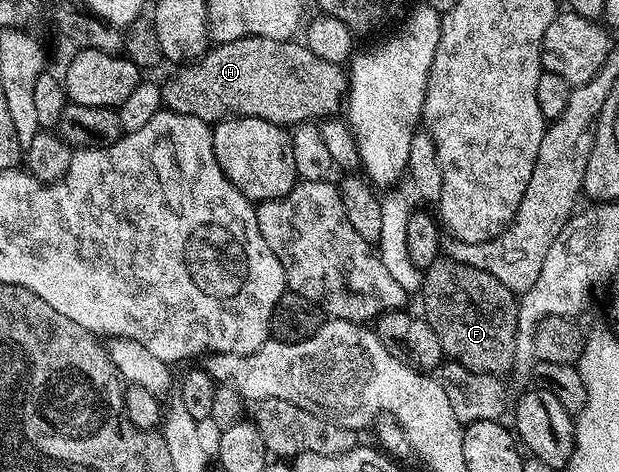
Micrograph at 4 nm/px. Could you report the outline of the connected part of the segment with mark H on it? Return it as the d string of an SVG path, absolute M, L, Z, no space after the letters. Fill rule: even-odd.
M244 36L235 42L210 47L197 61L178 67L169 81L164 81L161 98L164 107L171 112L187 114L212 126L219 120L230 120L232 116L263 118L272 124L300 126L318 118L333 118L342 111L347 100L347 72L340 64L323 62L303 42L296 39L276 40Z

